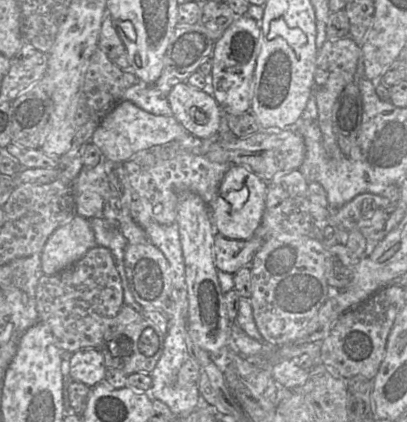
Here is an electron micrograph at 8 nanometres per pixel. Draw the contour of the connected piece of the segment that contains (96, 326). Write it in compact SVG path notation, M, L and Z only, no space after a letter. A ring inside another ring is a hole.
M102 246L91 248L81 259L57 274L43 274L36 288L36 309L39 319L50 327L56 344L63 353L74 353L85 348L100 350L105 332L123 304L121 278L113 255L109 249Z

